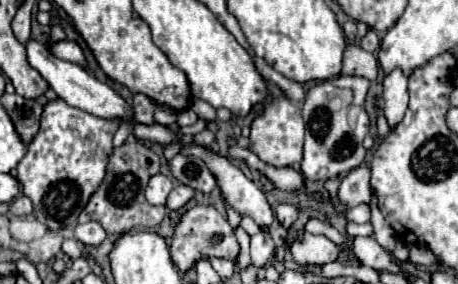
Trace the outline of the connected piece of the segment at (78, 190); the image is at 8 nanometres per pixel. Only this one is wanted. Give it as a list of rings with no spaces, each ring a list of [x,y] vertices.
[[[55,100],[45,106],[41,130],[19,162],[17,178],[23,186],[23,194],[33,202],[37,220],[47,224],[49,230],[61,230],[63,226],[77,224],[79,212],[105,178],[107,160],[113,152],[111,140],[117,128],[119,120],[91,116],[63,100]]]

